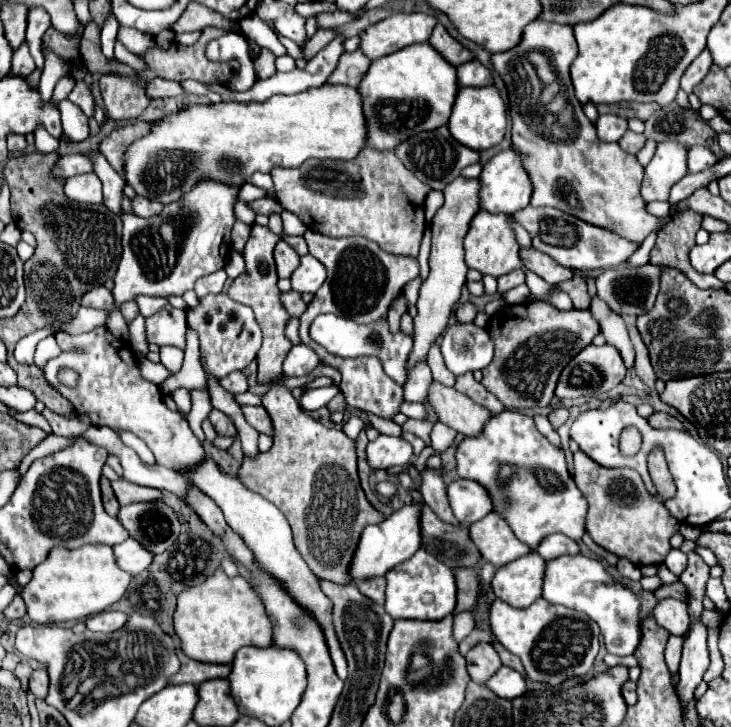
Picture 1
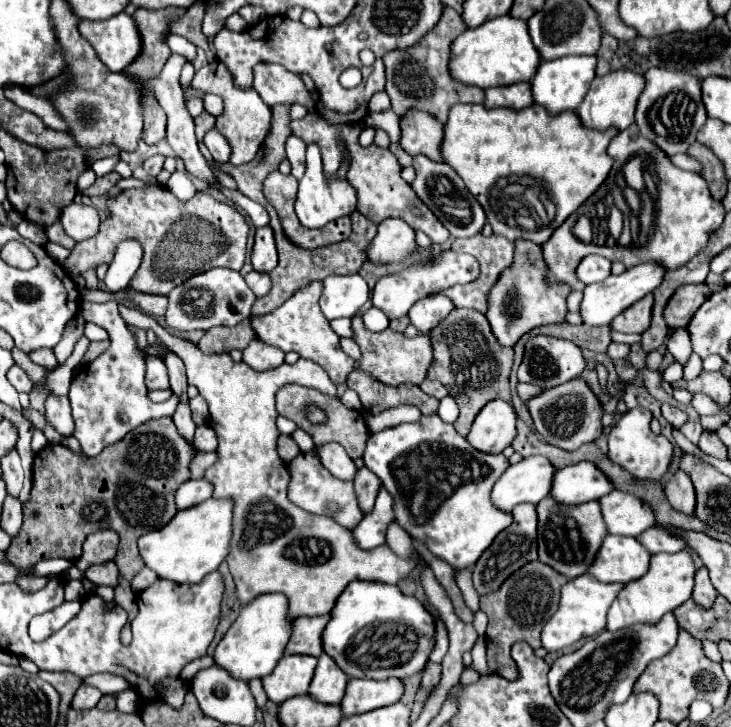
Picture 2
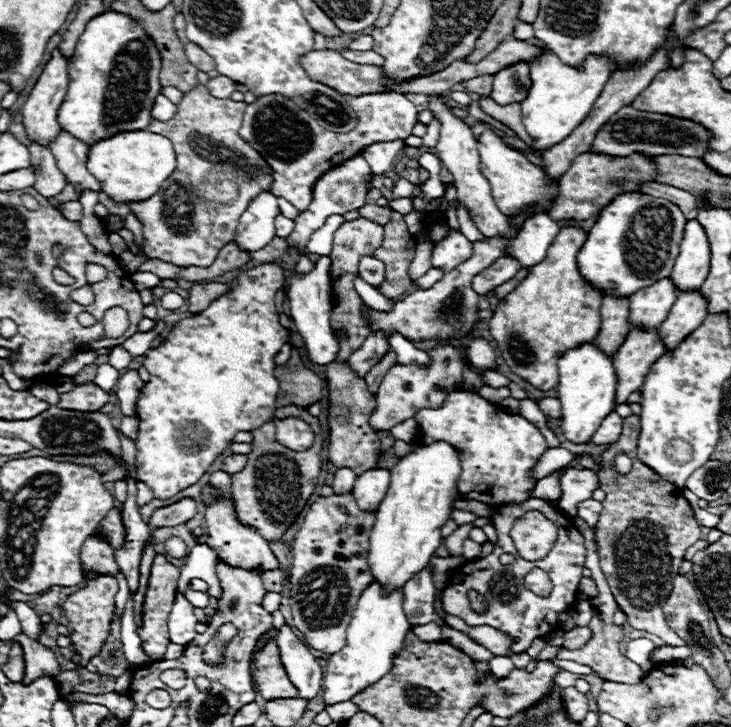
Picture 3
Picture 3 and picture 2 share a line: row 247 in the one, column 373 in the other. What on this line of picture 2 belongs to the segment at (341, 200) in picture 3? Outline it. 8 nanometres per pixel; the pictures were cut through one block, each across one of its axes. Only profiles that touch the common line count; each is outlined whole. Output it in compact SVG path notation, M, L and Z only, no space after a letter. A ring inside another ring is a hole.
M440 252L436 256L436 260L428 260L426 264L420 264L420 266L410 266L410 268L404 268L396 274L390 274L390 276L384 276L378 280L378 284L374 286L374 292L372 292L372 304L376 308L380 308L390 320L396 320L396 318L402 318L410 306L424 298L424 296L430 296L430 292L436 292L436 290L442 290L446 286L452 286L452 284L466 284L466 282L472 282L476 276L478 276L478 262L474 260L474 256L470 254L458 254L458 252Z

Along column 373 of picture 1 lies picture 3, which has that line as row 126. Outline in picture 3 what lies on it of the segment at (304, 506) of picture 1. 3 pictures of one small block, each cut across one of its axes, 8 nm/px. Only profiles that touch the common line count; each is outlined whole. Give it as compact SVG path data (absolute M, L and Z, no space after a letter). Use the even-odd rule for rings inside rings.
M482 96L478 106L482 108L482 112L486 112L488 116L492 116L494 120L502 122L504 126L508 126L512 132L518 134L518 138L522 138L528 146L532 146L532 138L528 138L524 124L522 124L522 114L520 114L520 104L508 104L508 106L500 106L496 104L490 96Z

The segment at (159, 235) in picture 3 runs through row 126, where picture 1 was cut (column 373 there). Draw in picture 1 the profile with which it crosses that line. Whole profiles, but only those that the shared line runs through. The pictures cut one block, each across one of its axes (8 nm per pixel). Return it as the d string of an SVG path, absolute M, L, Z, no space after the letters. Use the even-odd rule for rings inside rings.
M366 148L356 160L316 160L310 158L298 168L272 168L270 172L274 180L274 190L278 202L296 214L302 220L302 208L308 208L310 222L306 226L314 232L320 232L330 238L344 238L344 236L364 236L374 240L384 252L394 256L418 256L420 240L426 228L424 222L424 200L432 190L428 184L420 182L412 172L396 158L394 150L378 150Z

